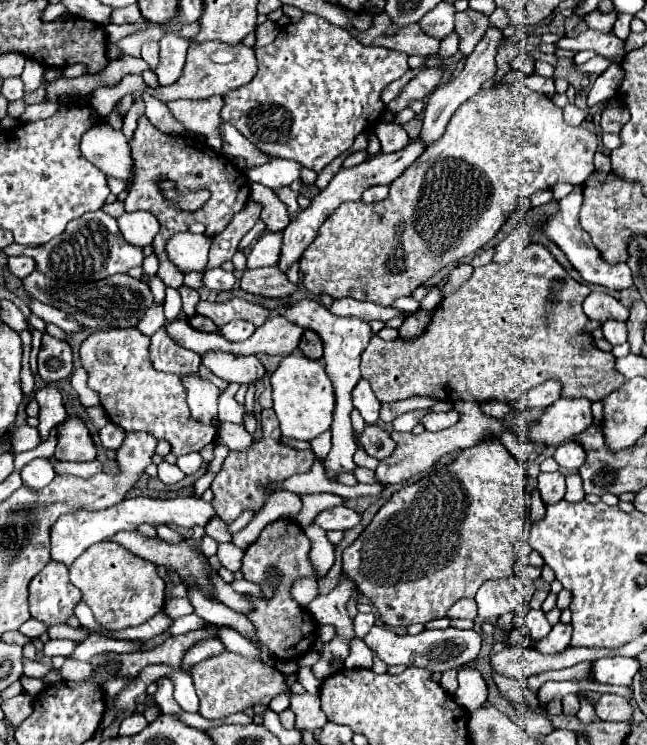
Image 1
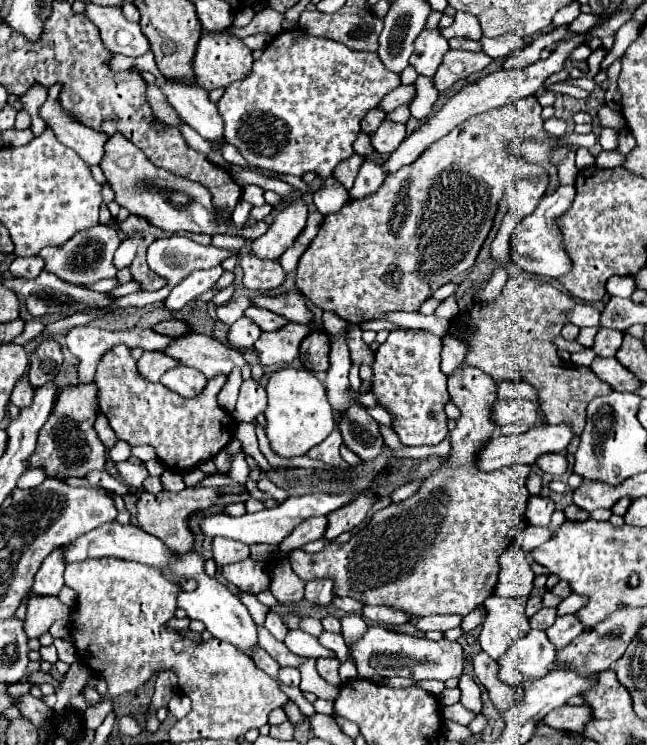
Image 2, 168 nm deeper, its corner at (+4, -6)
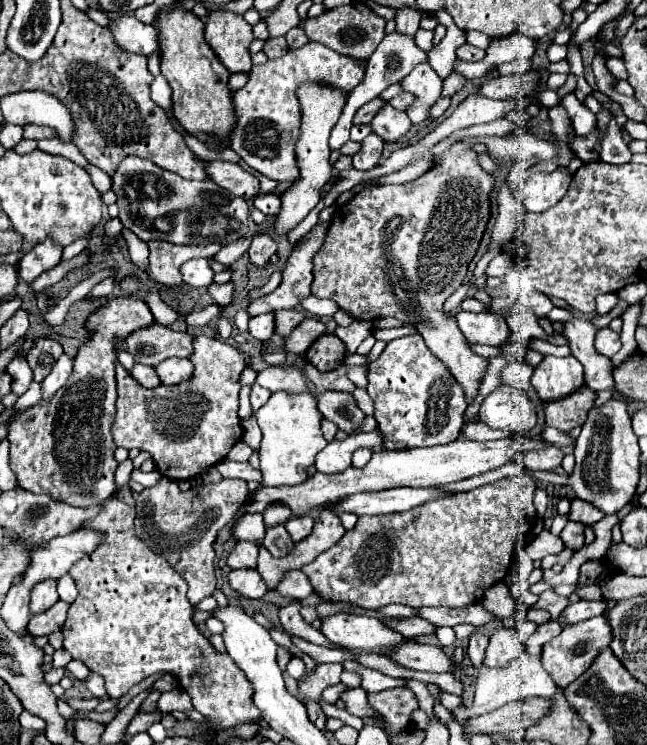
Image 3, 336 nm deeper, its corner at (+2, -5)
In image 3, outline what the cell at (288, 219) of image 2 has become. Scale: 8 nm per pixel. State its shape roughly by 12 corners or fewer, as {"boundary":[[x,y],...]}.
{"boundary":[[297,87],[299,179],[281,195],[277,235],[319,203],[331,181],[329,135],[347,93]]}

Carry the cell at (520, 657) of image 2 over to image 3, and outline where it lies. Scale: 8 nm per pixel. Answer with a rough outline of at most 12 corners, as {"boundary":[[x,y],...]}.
{"boundary":[[521,653],[507,669],[481,667],[465,721],[533,695],[551,697],[557,685],[541,657]]}

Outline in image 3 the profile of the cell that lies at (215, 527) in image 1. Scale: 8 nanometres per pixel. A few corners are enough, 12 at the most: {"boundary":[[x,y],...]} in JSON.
{"boundary":[[237,541],[227,557],[231,569],[255,569],[259,547]]}

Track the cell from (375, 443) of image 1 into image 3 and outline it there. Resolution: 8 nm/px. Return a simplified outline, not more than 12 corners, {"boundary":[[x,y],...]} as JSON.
{"boundary":[[319,393],[317,407],[349,435],[365,415],[351,393]]}

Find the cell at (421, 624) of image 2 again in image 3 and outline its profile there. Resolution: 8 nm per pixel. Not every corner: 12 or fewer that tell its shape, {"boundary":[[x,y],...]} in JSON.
{"boundary":[[427,619],[383,621],[389,629],[413,639],[435,631]]}

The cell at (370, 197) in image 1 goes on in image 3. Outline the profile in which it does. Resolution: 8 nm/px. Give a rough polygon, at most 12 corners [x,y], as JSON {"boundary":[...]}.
{"boundary":[[373,131],[352,157],[355,169],[373,169],[383,153],[383,139]]}

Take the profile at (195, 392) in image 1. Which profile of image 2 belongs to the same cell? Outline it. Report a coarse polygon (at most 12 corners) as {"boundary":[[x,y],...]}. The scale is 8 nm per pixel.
{"boundary":[[179,364],[161,378],[179,396],[195,398],[207,378]]}

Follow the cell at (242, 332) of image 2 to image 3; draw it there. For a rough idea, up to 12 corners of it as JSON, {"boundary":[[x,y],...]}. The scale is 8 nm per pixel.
{"boundary":[[275,313],[253,317],[249,333],[259,341],[275,333]]}

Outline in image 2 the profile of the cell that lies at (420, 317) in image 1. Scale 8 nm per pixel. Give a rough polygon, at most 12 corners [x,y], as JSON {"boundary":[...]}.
{"boundary":[[393,330],[373,390],[405,446],[445,440],[440,337]]}

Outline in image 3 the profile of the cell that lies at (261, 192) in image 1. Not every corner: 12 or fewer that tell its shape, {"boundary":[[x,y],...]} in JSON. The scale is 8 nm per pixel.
{"boundary":[[141,157],[113,177],[141,241],[227,245],[245,199]]}

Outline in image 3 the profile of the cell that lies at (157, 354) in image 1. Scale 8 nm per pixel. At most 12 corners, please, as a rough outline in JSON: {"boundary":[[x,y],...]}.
{"boundary":[[135,365],[131,377],[145,389],[155,389],[161,381],[153,367]]}

